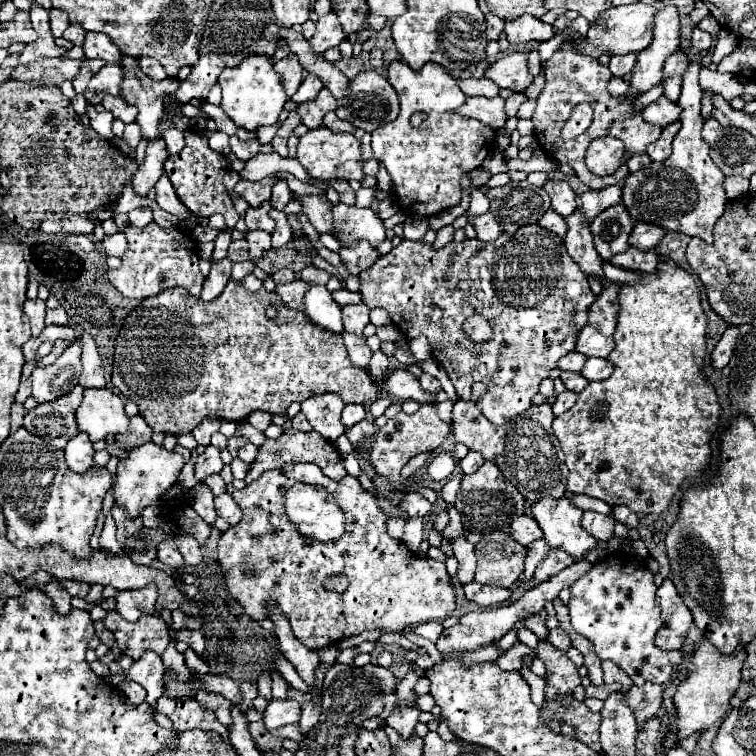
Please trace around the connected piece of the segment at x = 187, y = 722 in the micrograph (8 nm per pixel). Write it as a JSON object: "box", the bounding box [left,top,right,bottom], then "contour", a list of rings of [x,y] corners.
{"box":[156,696,230,744],"contour":[[[162,696],[158,698],[156,706],[158,712],[164,712],[176,732],[184,732],[184,730],[214,730],[218,732],[224,741],[230,744],[229,731],[225,726],[216,720],[214,712],[208,712],[208,708],[200,708],[200,702],[196,698],[192,700],[172,700],[170,696]]]}

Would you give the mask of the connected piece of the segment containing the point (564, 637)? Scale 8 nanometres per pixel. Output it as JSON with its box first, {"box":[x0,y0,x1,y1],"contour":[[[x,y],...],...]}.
{"box":[548,628,572,652],"contour":[[[554,628],[554,630],[550,630],[550,634],[548,634],[548,642],[550,642],[550,644],[554,644],[556,648],[564,650],[564,652],[572,646],[572,644],[570,644],[568,634],[566,634],[562,628]]]}

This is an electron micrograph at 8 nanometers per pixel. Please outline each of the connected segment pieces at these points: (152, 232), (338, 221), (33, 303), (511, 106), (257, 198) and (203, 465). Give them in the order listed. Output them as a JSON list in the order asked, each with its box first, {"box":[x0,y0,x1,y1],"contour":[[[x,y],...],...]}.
[{"box":[108,222,204,300],"contour":[[[156,222],[144,228],[130,224],[124,234],[128,238],[128,250],[122,256],[122,266],[116,272],[108,272],[108,280],[122,296],[144,300],[176,286],[186,288],[192,296],[200,296],[204,276],[198,268],[200,256],[196,240],[176,228],[160,228]]]},{"box":[332,202,386,248],"contour":[[[340,202],[332,208],[332,214],[334,214],[334,236],[344,244],[368,240],[372,248],[378,248],[378,244],[386,240],[384,222],[372,208],[346,206]]]},{"box":[24,298,46,338],"contour":[[[36,298],[36,300],[26,300],[24,302],[24,312],[28,314],[30,322],[32,322],[32,336],[36,338],[42,330],[44,330],[44,314],[46,314],[46,304],[44,300]]]},{"box":[504,94,526,118],"contour":[[[512,94],[512,96],[506,100],[506,106],[504,106],[504,112],[506,112],[506,116],[508,116],[508,118],[516,116],[516,112],[518,112],[518,106],[520,106],[524,100],[526,100],[526,96],[524,96],[524,94]]]},{"box":[234,176,278,206],"contour":[[[268,176],[268,178],[258,180],[258,182],[240,178],[240,182],[234,186],[234,192],[240,194],[250,206],[260,206],[262,202],[270,200],[270,196],[272,196],[272,186],[274,186],[276,182],[278,182],[276,176]]]},{"box":[194,446,224,482],"contour":[[[206,446],[206,450],[202,454],[198,454],[198,458],[196,458],[194,476],[196,476],[198,482],[204,482],[210,474],[220,472],[222,466],[224,466],[224,462],[220,458],[220,450],[214,448],[214,446]]]}]

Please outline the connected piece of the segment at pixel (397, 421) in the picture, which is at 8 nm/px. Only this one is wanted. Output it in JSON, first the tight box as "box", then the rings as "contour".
{"box":[372,404,450,492],"contour":[[[424,404],[420,406],[418,412],[414,414],[404,414],[400,412],[398,416],[390,418],[386,422],[386,426],[382,426],[376,434],[376,442],[374,442],[374,448],[372,448],[372,466],[376,468],[378,476],[384,476],[392,488],[404,492],[404,490],[414,490],[414,482],[418,480],[416,476],[410,476],[408,480],[402,480],[400,478],[400,470],[402,466],[408,462],[410,456],[416,456],[420,452],[426,452],[426,450],[434,450],[442,444],[442,440],[448,436],[450,432],[450,426],[446,422],[442,422],[434,410],[432,404]]]}

